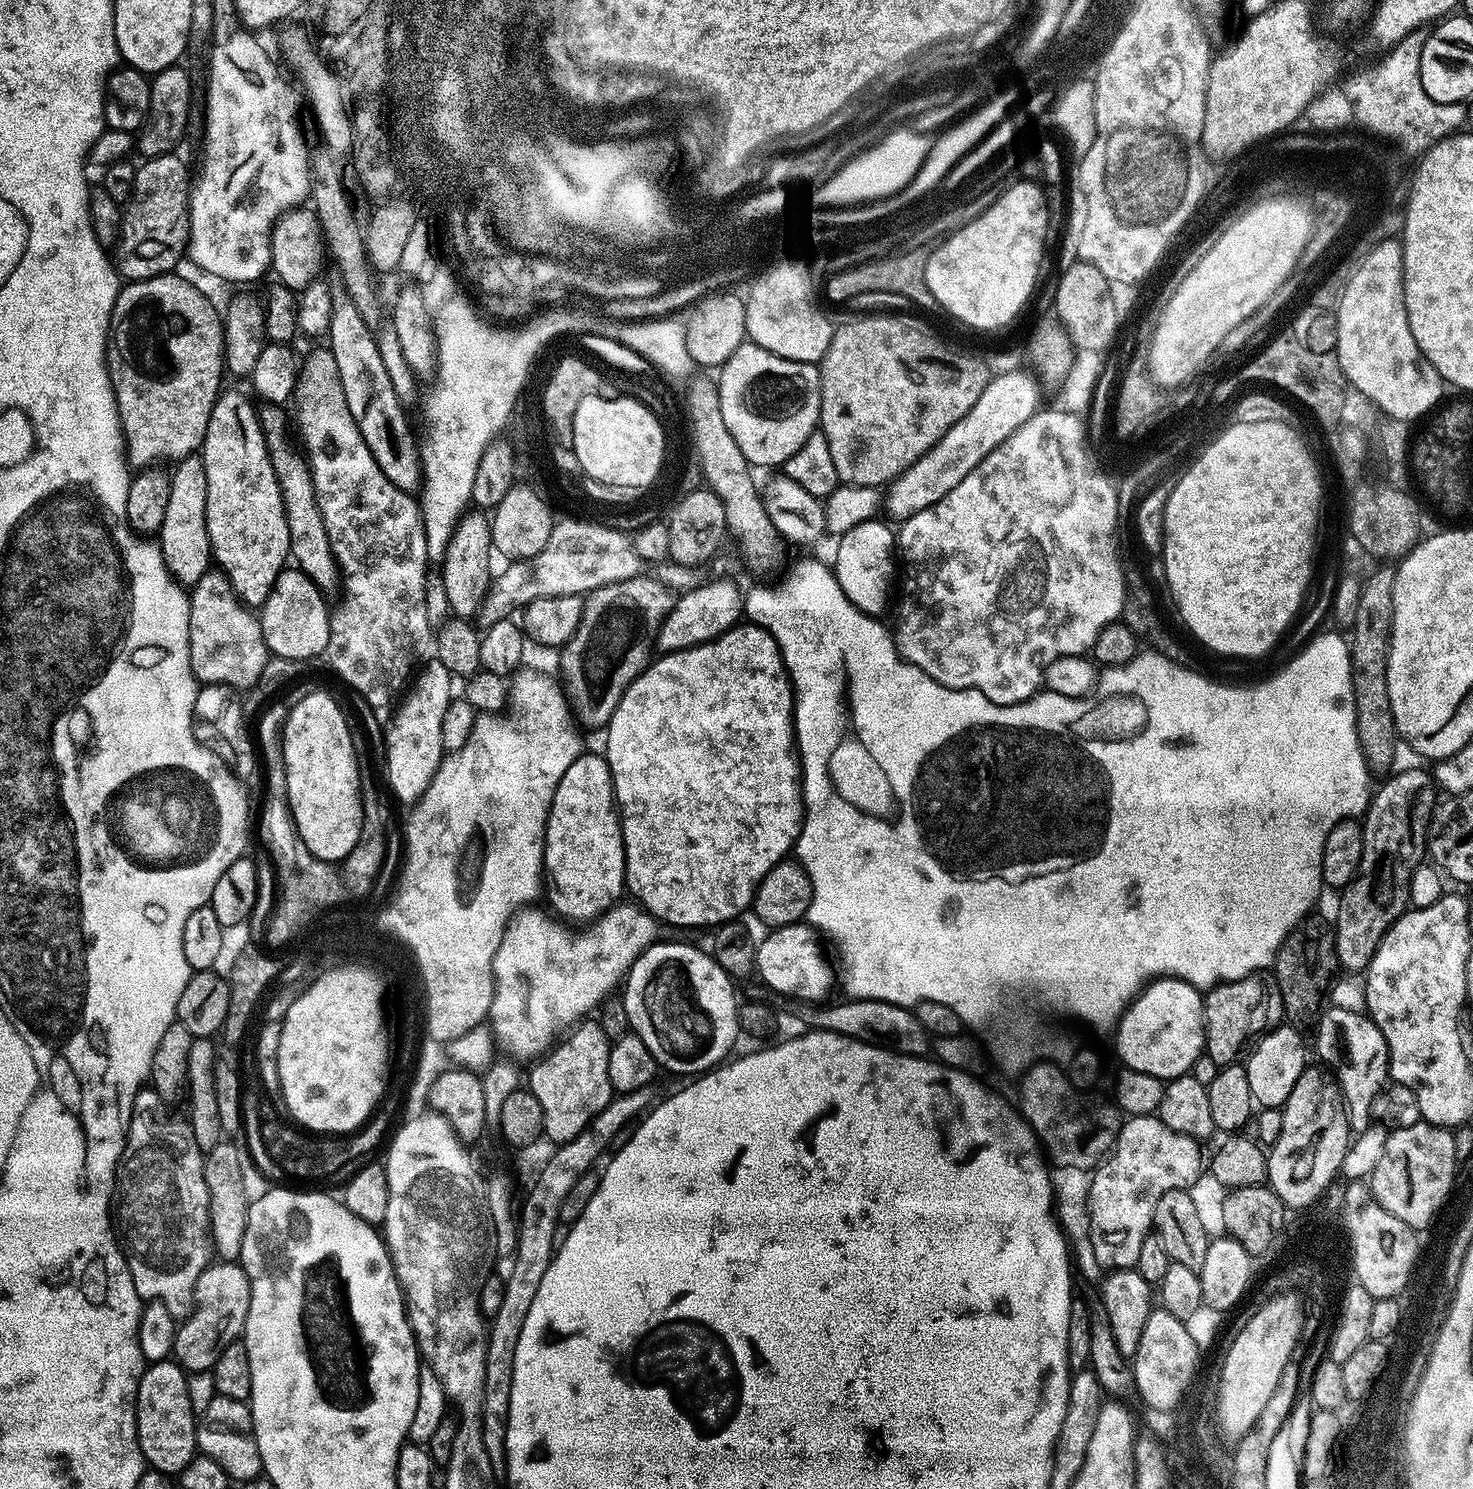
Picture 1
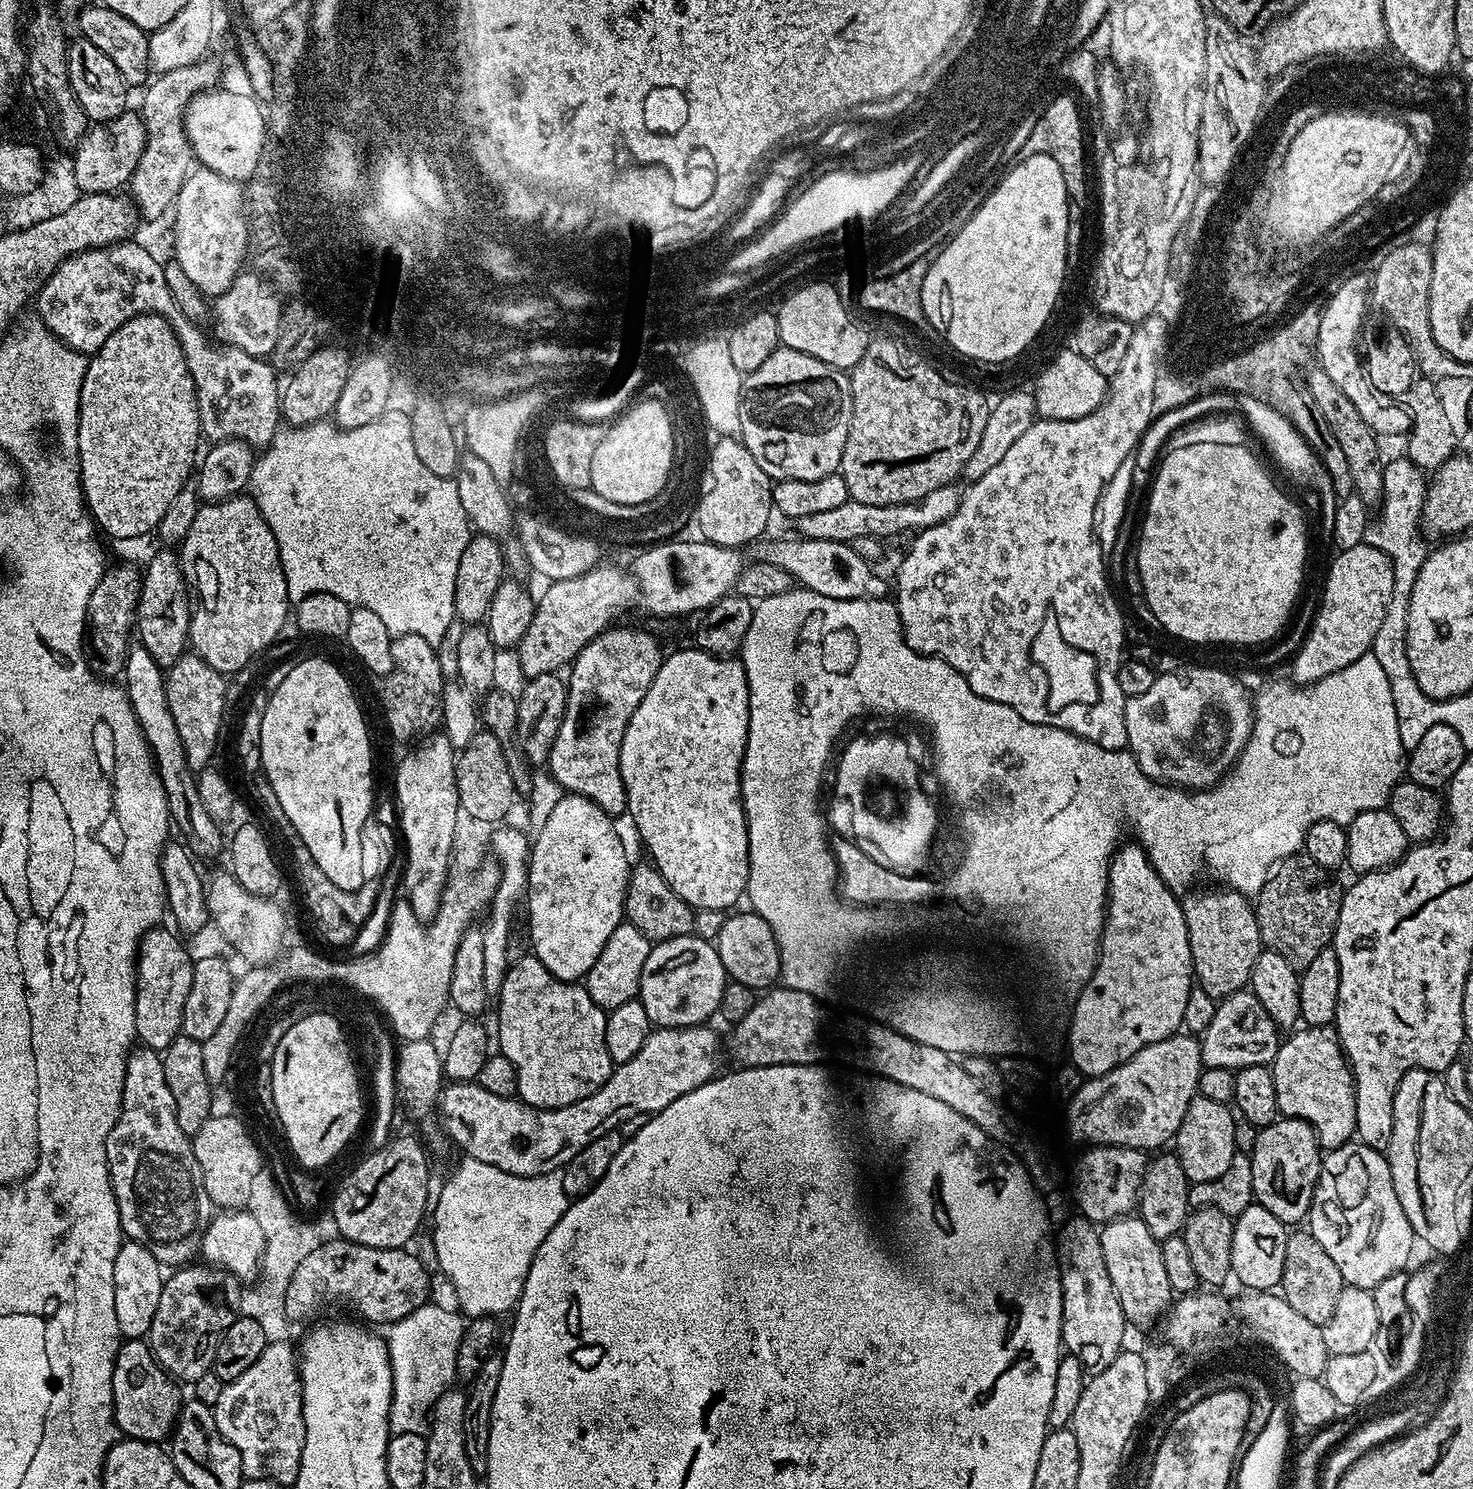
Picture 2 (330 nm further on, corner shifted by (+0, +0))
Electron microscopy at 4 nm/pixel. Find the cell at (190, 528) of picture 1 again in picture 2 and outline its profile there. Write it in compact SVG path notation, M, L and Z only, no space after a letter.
M175 551L156 552L152 561L142 572L140 600L136 604L135 631L140 632L150 657L164 670L172 667L178 658L185 655L188 639L188 623L192 617L190 589L180 569L180 558Z

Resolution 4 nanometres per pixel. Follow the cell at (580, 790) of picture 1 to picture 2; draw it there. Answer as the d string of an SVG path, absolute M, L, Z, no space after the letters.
M564 794L554 810L550 812L550 816L545 818L545 825L531 841L526 891L528 936L532 939L531 951L542 962L542 966L546 966L546 970L550 970L550 974L554 974L559 980L583 981L584 977L588 975L590 966L594 966L594 962L598 962L598 954L602 954L602 946L606 946L606 938L610 938L610 934L614 934L614 930L625 919L624 899L627 894L630 861L628 862L628 852L624 849L624 844L620 841L620 836L616 833L616 828L612 824L615 824L613 817L603 812L590 798L575 794Z

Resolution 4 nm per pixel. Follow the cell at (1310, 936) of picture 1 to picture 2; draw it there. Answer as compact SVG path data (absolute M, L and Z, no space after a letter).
M1297 854L1288 856L1268 877L1266 886L1262 889L1259 896L1255 897L1254 907L1256 909L1256 921L1260 931L1260 942L1265 949L1282 954L1286 962L1297 970L1303 970L1322 954L1322 950L1329 947L1333 936L1336 934L1336 923L1340 907L1344 901L1345 889L1336 885L1336 880L1329 869L1318 866L1314 858L1307 854Z

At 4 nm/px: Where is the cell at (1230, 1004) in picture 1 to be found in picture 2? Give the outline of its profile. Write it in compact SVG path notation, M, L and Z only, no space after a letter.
M1220 890L1220 891L1224 891L1224 892L1196 892L1196 891L1193 891L1191 894L1188 894L1188 895L1193 894L1193 896L1188 896L1186 898L1183 897L1183 900L1182 900L1182 903L1183 903L1183 906L1184 906L1184 917L1186 918L1186 930L1188 931L1188 937L1190 938L1190 954L1192 955L1192 970L1193 970L1193 973L1194 973L1195 983L1202 990L1206 990L1206 994L1210 994L1210 998L1214 998L1218 1002L1221 1001L1221 1000L1227 999L1227 997L1230 996L1230 995L1234 995L1235 992L1242 991L1242 990L1247 989L1249 987L1249 984L1250 984L1250 981L1251 981L1251 978L1252 978L1252 971L1255 970L1256 963L1258 962L1258 958L1260 957L1260 954L1261 954L1261 951L1262 951L1262 945L1261 945L1261 942L1260 942L1260 931L1258 930L1258 922L1256 921L1256 909L1250 903L1249 897L1244 896L1243 894L1241 894L1241 892L1233 892L1231 890Z

